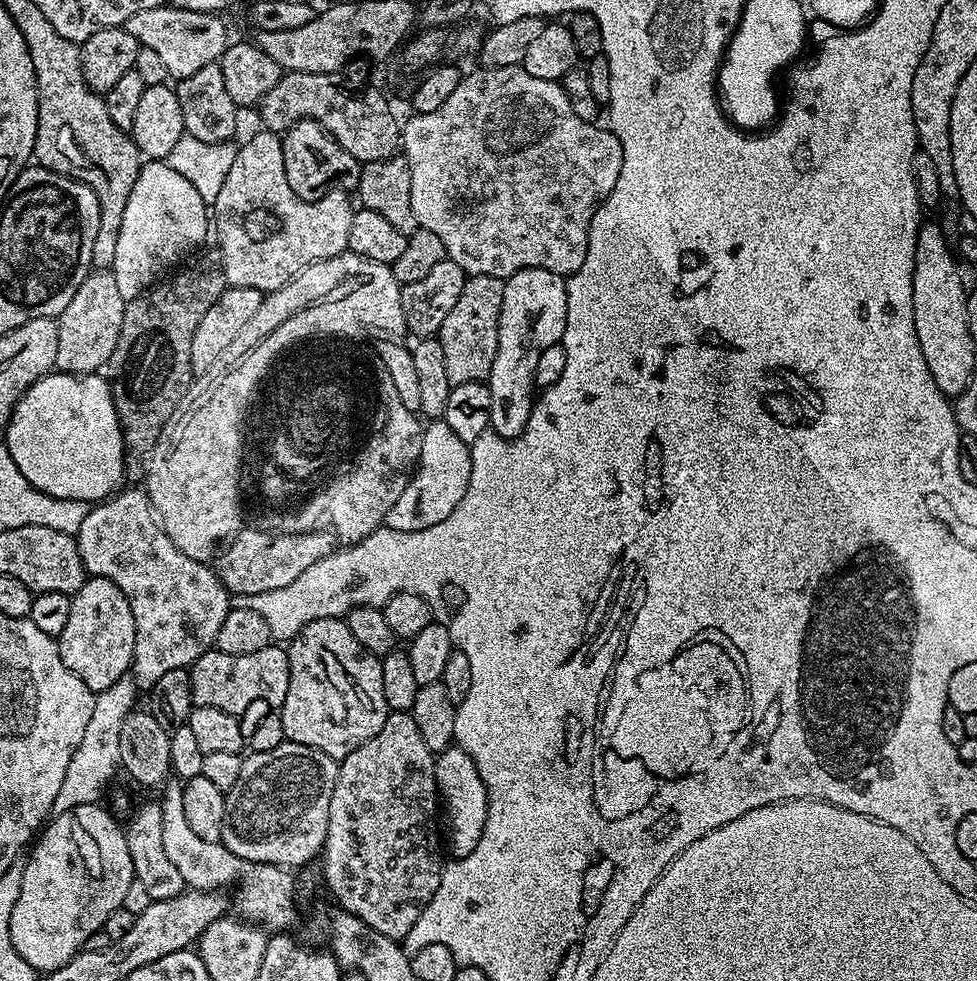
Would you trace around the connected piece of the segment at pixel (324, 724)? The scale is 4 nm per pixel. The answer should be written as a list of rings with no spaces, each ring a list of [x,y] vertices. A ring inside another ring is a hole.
[[[335,616],[310,622],[290,641],[286,651],[290,686],[286,690],[286,702],[278,709],[285,741],[322,750],[322,754],[339,762],[382,730],[390,709],[386,706],[386,694],[382,694],[381,657],[370,654],[370,650],[350,634],[347,619]]]

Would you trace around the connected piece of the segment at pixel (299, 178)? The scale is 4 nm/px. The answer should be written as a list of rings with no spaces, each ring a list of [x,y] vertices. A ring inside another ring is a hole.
[[[299,119],[283,133],[284,169],[290,190],[303,200],[318,200],[333,190],[355,190],[360,181],[361,161],[355,160],[316,120]]]

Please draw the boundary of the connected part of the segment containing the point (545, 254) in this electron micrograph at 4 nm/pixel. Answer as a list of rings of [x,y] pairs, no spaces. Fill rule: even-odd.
[[[515,64],[514,66],[498,66],[497,68],[477,67],[477,72],[472,72],[461,79],[458,90],[454,90],[454,94],[450,94],[450,98],[446,98],[446,102],[442,102],[442,106],[438,106],[438,110],[430,110],[430,114],[422,114],[417,112],[409,115],[408,121],[402,124],[402,155],[408,162],[408,173],[410,174],[410,206],[414,210],[414,218],[417,225],[426,230],[434,230],[434,234],[438,234],[438,238],[442,238],[442,246],[444,247],[445,257],[453,260],[457,266],[463,270],[468,276],[477,276],[478,274],[490,274],[491,276],[499,276],[507,278],[514,275],[518,270],[526,270],[527,268],[541,268],[542,270],[550,270],[554,274],[565,278],[572,275],[582,266],[582,262],[586,262],[586,246],[588,245],[588,224],[592,221],[592,215],[598,210],[598,206],[602,204],[610,194],[610,190],[614,190],[614,182],[618,182],[618,174],[622,170],[622,146],[618,142],[618,138],[607,127],[600,128],[599,123],[591,124],[582,118],[578,118],[578,114],[574,114],[574,106],[570,106],[570,98],[564,93],[563,83],[547,80],[546,78],[534,78],[534,74],[526,74],[523,66]]]

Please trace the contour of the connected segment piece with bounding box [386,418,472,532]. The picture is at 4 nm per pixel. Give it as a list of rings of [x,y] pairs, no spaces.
[[[443,418],[433,420],[425,427],[422,438],[422,454],[408,481],[406,490],[402,490],[398,502],[390,506],[387,527],[403,532],[426,530],[430,526],[438,526],[462,502],[470,486],[470,470],[472,469],[472,450],[450,426],[446,426]]]

